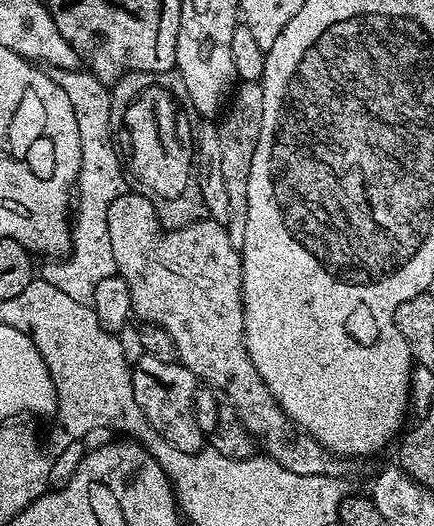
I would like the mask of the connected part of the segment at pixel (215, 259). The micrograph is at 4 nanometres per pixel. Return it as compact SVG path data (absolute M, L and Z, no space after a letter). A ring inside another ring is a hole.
M124 191L117 199L113 199L113 203L109 203L106 240L113 247L113 259L116 261L118 276L123 277L125 283L129 283L129 295L131 296L131 308L134 316L136 318L139 317L138 320L140 322L160 325L169 333L176 348L179 364L186 367L202 384L204 381L205 384L212 385L215 389L220 389L227 396L224 398L233 406L235 414L237 414L241 419L241 423L250 431L251 436L255 438L266 456L271 457L277 463L281 464L282 467L285 467L286 470L293 471L296 475L337 477L344 472L344 462L336 457L334 453L329 452L321 442L310 437L308 433L296 431L294 428L292 428L293 430L287 429L287 425L289 426L287 414L283 412L283 409L277 403L277 399L273 399L269 387L265 387L261 375L257 375L257 371L253 367L253 361L249 359L249 351L243 342L243 258L240 250L233 247L226 228L220 222L204 219L192 225L187 225L184 229L164 229L147 197L142 197L142 195L134 191Z

